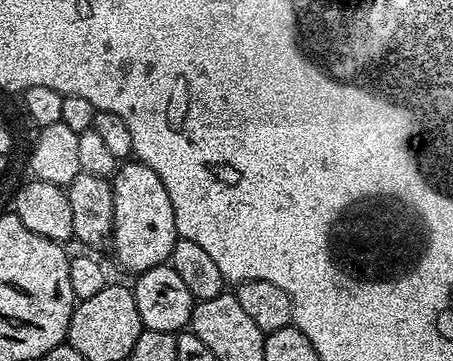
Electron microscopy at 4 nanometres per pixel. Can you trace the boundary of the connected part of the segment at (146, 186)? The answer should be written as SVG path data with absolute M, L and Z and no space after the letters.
M124 162L111 177L114 194L114 222L110 249L116 260L131 274L139 274L165 263L171 257L177 242L174 226L174 206L170 206L170 194L162 186L162 178L139 162Z

